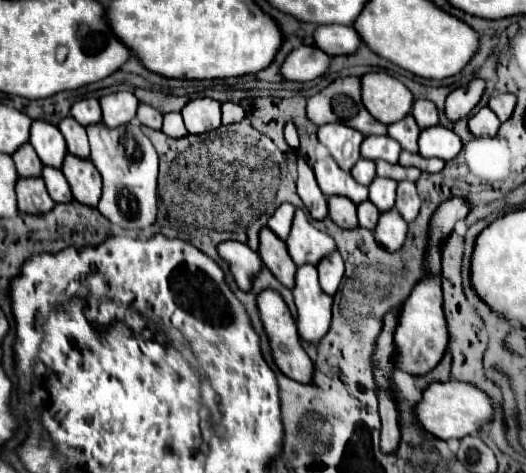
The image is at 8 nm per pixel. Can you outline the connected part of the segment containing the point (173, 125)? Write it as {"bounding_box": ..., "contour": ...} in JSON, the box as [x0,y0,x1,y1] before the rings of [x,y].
{"bounding_box":[161,112,187,138],"contour":[[[169,112],[163,116],[163,128],[161,128],[167,136],[171,138],[181,138],[187,136],[187,130],[183,126],[183,118],[179,112]]]}

